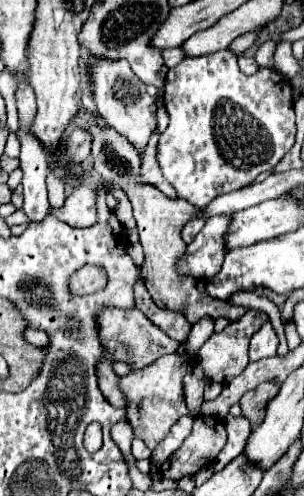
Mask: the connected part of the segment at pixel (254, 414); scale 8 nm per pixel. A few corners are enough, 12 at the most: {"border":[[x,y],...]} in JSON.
{"border":[[262,382],[240,398],[242,414],[254,430],[266,404],[278,394],[274,382]]}

